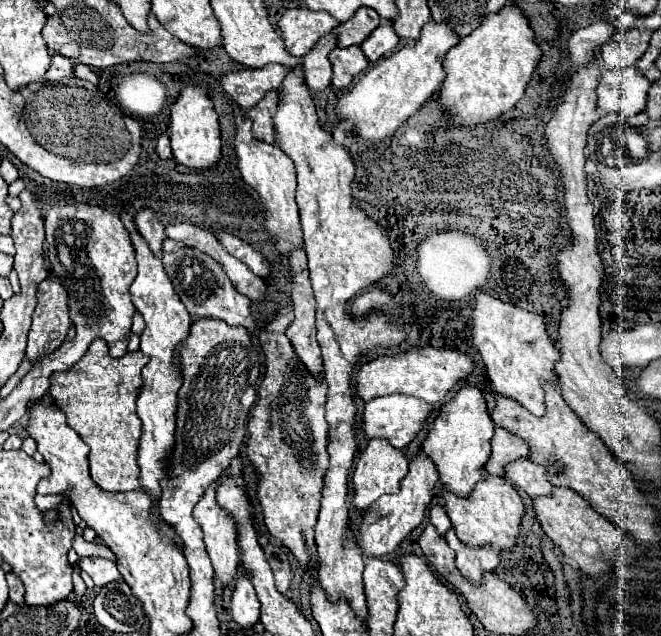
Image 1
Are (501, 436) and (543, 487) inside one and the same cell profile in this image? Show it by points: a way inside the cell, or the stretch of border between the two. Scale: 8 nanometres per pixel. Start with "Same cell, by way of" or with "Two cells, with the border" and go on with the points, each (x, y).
Two cells, with the border (505, 477), (506, 467), (509, 464), (512, 464), (513, 462), (516, 462), (520, 459), (530, 459)

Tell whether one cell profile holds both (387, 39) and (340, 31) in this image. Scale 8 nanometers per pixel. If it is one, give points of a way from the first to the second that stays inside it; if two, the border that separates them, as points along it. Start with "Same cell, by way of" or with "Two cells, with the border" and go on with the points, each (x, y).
Two cells, with the border (360, 45), (367, 39), (367, 36), (371, 35), (371, 32), (375, 31), (375, 28), (378, 28), (380, 26), (380, 23), (382, 21)

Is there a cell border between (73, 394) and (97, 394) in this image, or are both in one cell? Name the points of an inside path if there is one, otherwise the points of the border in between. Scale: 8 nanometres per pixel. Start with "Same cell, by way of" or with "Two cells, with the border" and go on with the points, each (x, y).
Same cell, by way of (82, 398)

